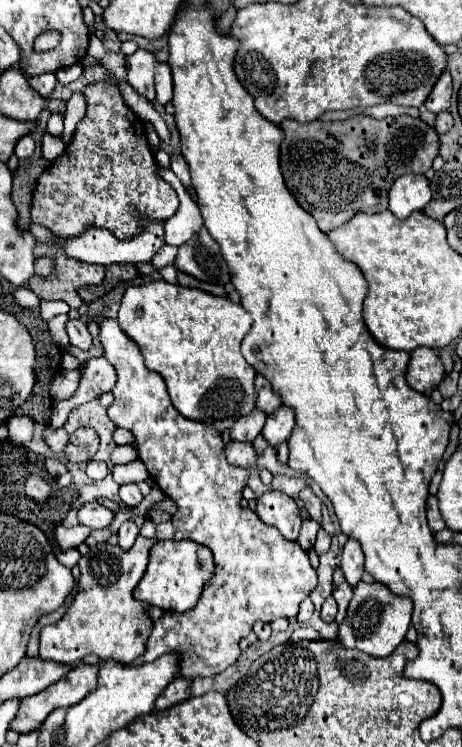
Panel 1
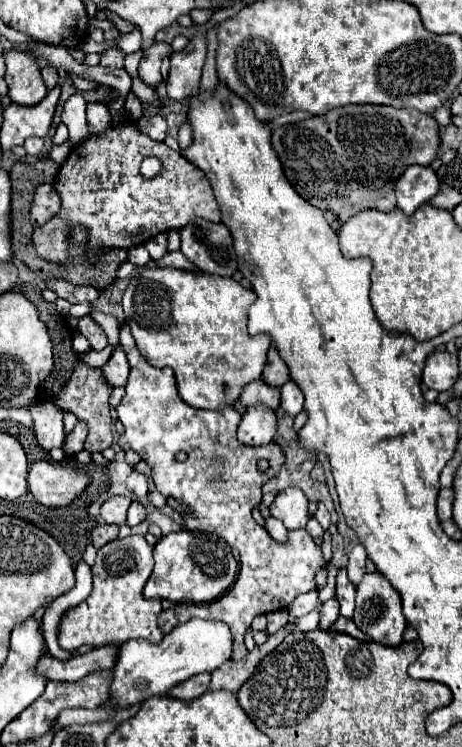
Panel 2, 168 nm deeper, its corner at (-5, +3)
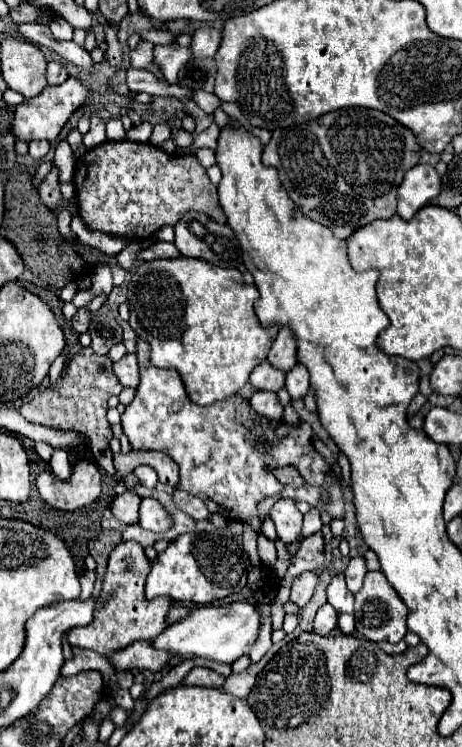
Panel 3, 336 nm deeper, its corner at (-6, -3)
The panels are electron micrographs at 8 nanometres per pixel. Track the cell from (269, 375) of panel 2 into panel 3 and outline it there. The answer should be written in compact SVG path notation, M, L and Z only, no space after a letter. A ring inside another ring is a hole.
M281 327L277 333L277 339L273 341L273 347L267 357L277 369L289 371L297 363L297 347L295 347L295 335L291 335L289 327Z

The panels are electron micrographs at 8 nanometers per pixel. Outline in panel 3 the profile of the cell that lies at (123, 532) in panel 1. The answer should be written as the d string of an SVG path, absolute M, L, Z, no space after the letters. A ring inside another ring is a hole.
M147 497L141 501L139 525L149 531L167 531L173 527L173 517L167 513L167 509L157 499Z

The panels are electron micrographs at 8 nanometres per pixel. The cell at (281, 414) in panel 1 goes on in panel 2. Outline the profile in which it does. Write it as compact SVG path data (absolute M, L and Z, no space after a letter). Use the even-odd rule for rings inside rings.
M288 381L280 391L282 391L282 403L280 405L282 405L284 413L290 415L290 417L296 417L302 411L302 405L304 405L302 391L292 381Z

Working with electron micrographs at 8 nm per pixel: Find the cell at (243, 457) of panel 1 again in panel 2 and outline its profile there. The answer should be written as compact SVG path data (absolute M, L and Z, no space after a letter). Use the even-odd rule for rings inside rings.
M250 407L240 425L238 425L238 441L250 447L262 447L272 441L276 435L276 415L266 407Z

